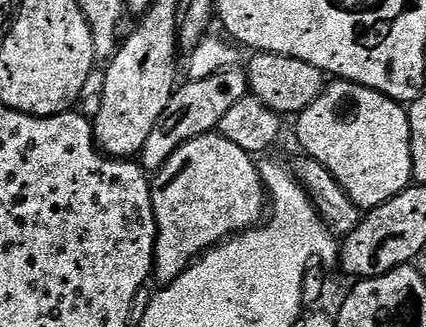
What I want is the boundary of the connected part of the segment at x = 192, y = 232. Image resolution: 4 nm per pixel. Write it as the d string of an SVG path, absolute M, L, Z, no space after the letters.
M217 131L204 134L200 138L192 138L192 142L184 142L164 162L164 166L153 173L150 193L152 194L152 210L156 214L156 242L154 243L153 279L159 285L171 284L184 269L190 267L202 253L221 244L223 240L245 232L263 219L268 208L268 197L262 186L259 165L254 165L255 157L249 152L240 150L228 138L219 136Z

